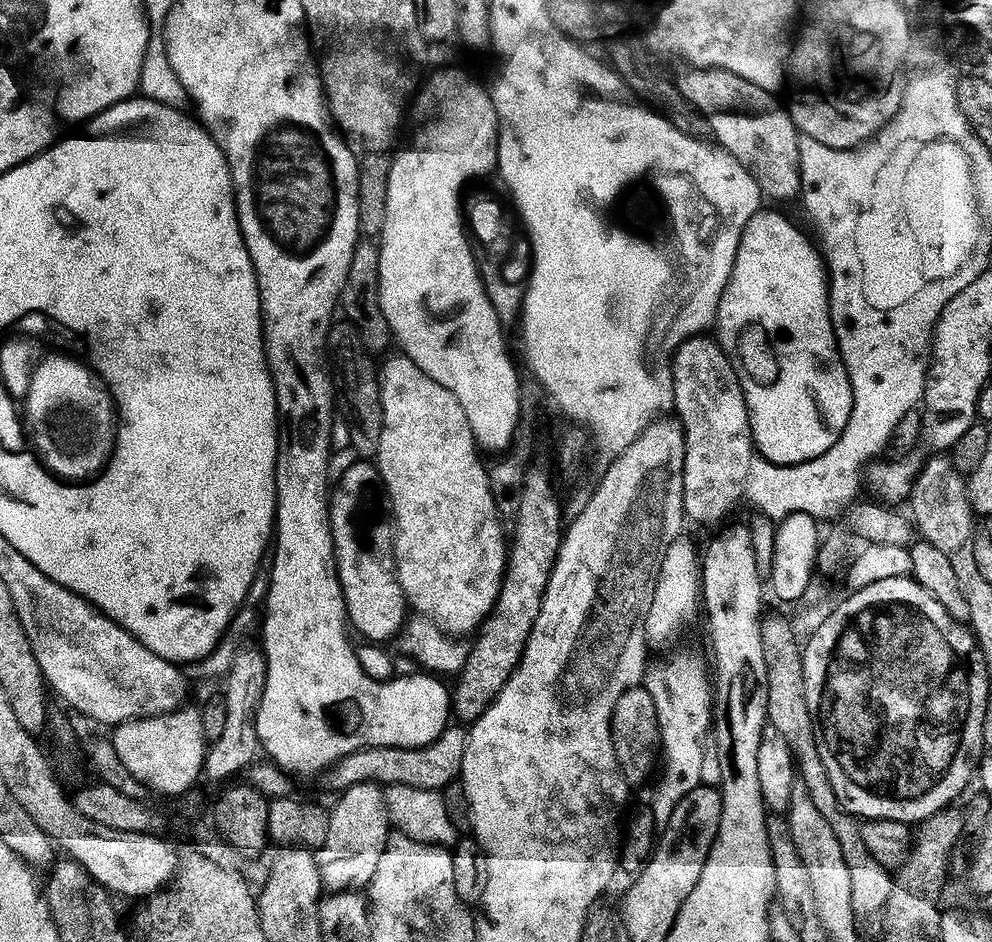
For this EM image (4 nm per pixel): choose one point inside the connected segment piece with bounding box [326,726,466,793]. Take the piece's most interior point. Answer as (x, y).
(433, 767)

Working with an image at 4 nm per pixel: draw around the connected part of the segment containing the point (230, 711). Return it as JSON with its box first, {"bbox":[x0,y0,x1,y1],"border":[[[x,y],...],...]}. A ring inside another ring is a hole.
{"bbox":[202,647,266,780],"border":[[[237,647],[234,662],[230,666],[227,676],[222,680],[222,684],[224,684],[222,699],[226,708],[225,725],[222,736],[211,741],[205,751],[202,774],[206,780],[207,778],[222,780],[242,769],[245,771],[257,759],[260,750],[252,719],[258,710],[262,690],[266,684],[266,662],[264,661],[264,653],[259,647],[244,647]]]}

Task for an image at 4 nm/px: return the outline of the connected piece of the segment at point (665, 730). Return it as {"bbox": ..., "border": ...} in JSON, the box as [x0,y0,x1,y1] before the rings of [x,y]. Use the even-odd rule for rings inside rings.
{"bbox":[642,655,714,826],"border":[[[678,655],[672,662],[653,663],[644,673],[642,686],[654,698],[655,713],[660,727],[662,764],[660,781],[652,792],[650,813],[657,825],[663,826],[674,814],[674,806],[690,794],[690,790],[701,787],[701,763],[703,742],[714,724],[714,694],[711,681],[706,680],[706,668],[696,656]]]}

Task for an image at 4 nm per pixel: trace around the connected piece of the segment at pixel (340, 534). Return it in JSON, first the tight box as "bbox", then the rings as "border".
{"bbox":[330,462,406,642],"border":[[[357,462],[338,477],[330,496],[330,519],[332,521],[332,542],[336,545],[336,572],[344,595],[344,608],[348,612],[348,623],[364,635],[368,642],[391,641],[404,627],[406,601],[404,591],[396,577],[394,563],[394,521],[390,515],[388,488],[372,462]]]}

